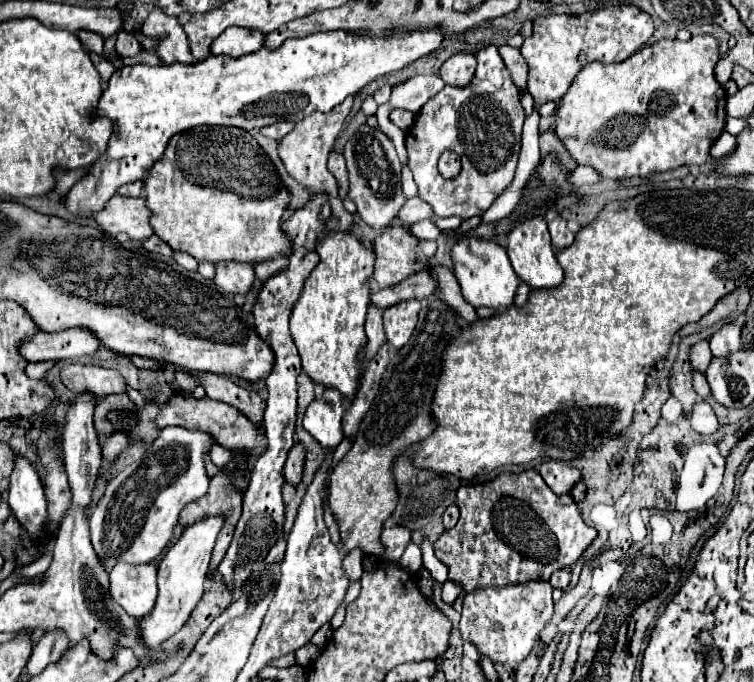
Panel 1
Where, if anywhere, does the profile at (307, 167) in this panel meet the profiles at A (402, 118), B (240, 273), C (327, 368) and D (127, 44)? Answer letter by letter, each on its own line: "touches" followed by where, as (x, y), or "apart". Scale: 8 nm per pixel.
A: apart
B: apart
C: touches (337, 230)
D: apart

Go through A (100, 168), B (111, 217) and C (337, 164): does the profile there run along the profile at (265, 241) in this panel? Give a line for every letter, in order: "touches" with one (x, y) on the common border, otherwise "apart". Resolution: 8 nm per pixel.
A: touches (190, 129)
B: touches (149, 216)
C: apart

